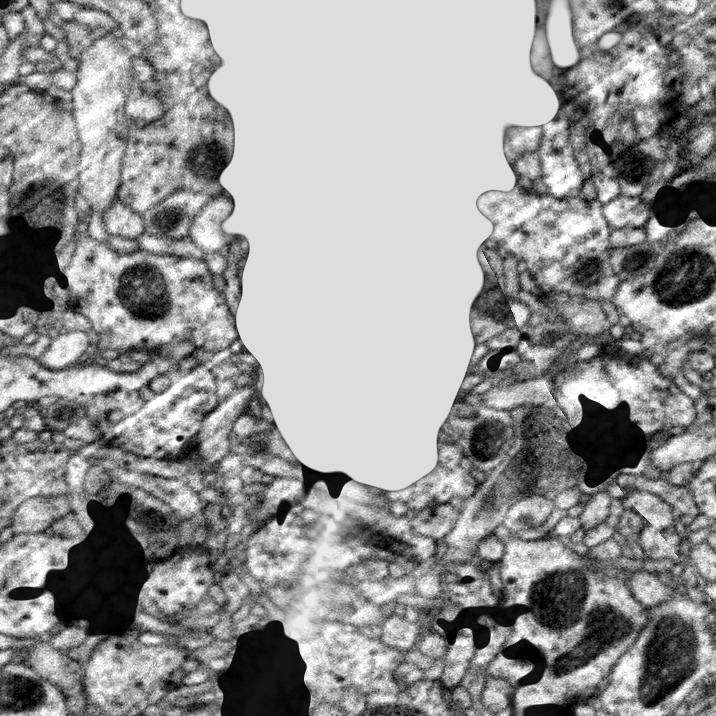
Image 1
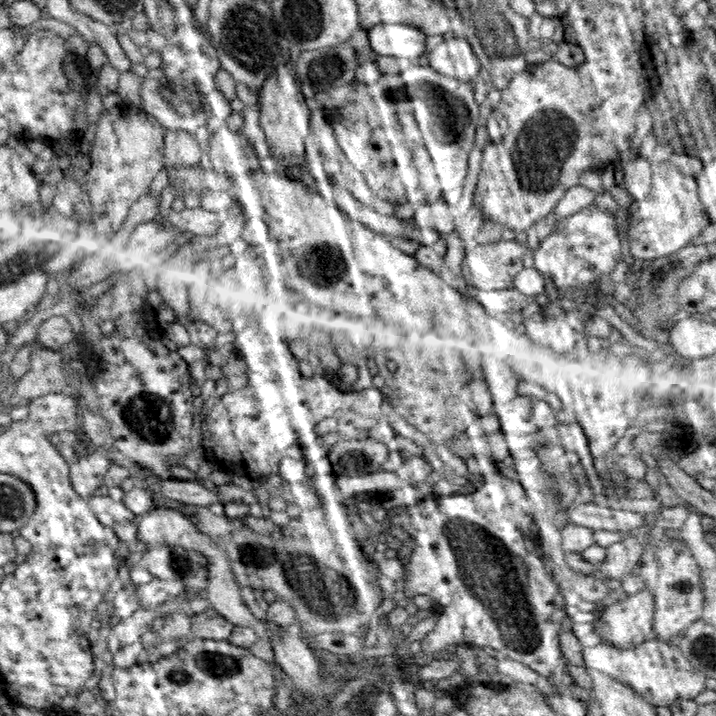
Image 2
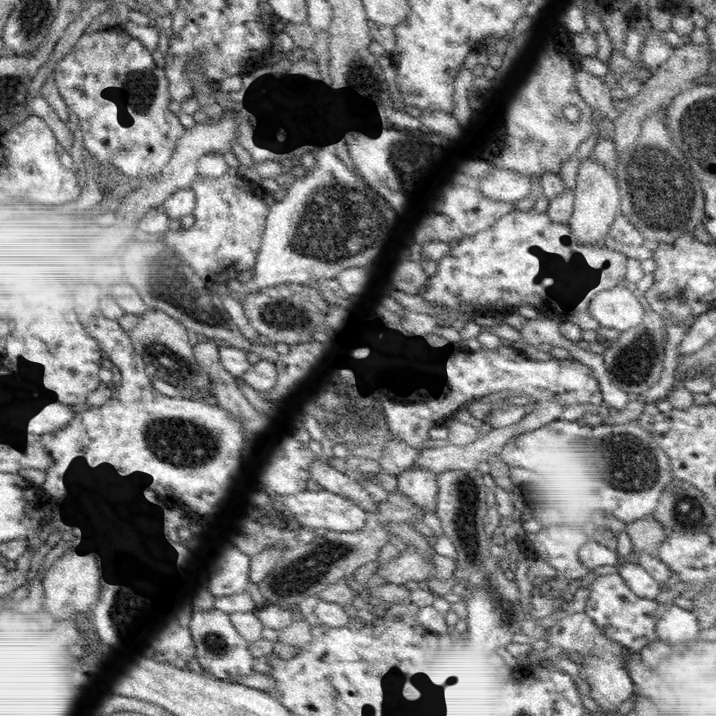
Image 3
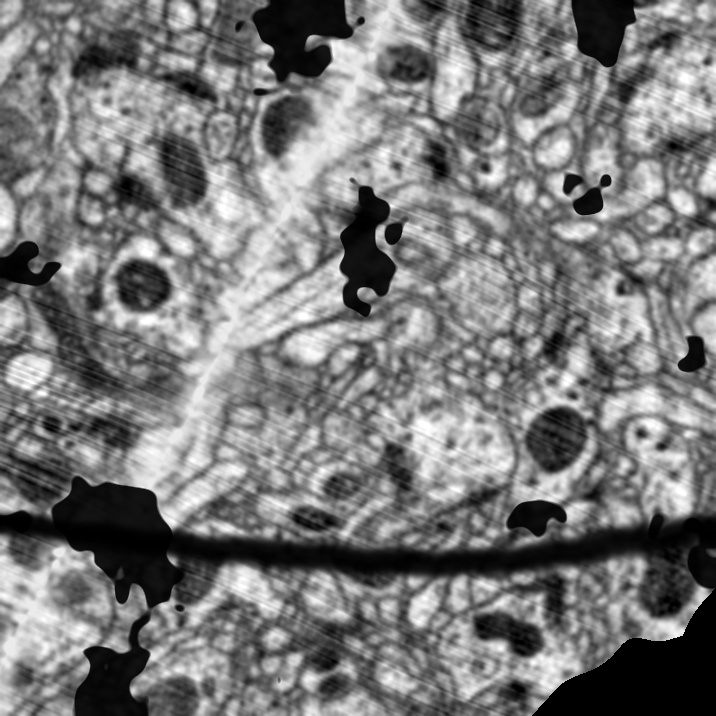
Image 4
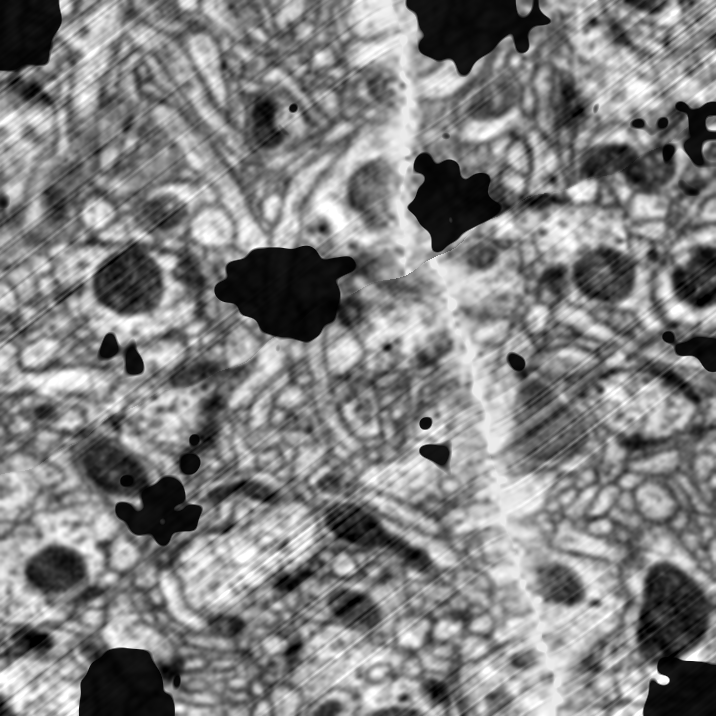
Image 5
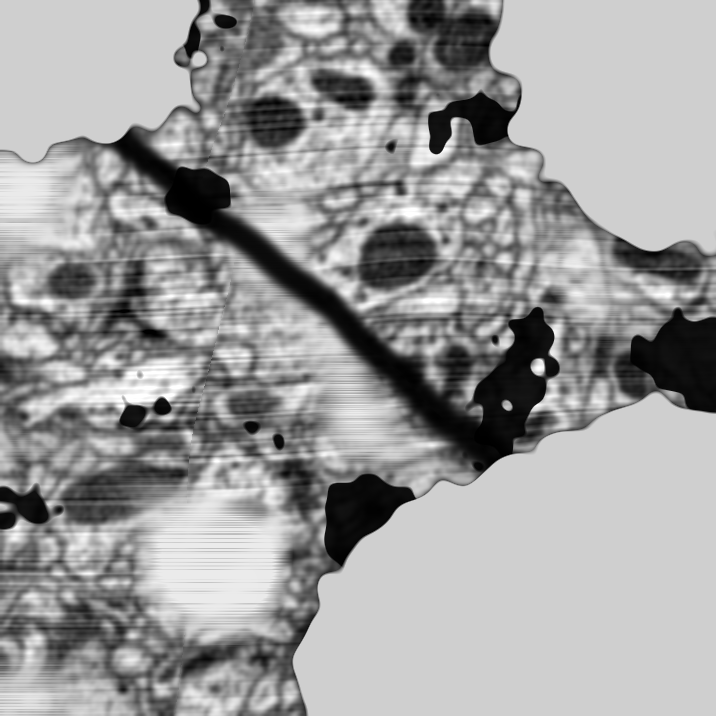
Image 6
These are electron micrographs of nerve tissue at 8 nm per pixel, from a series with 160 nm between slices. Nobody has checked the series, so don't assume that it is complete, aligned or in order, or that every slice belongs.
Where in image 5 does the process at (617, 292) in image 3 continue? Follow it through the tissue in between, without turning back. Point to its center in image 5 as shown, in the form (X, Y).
(34, 356)

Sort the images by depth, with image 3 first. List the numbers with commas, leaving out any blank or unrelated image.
3, 1, 5, 4, 2, 6

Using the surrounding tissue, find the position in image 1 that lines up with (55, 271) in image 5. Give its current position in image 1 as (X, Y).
(73, 273)

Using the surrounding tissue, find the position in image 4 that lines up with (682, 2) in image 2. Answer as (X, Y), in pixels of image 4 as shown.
(42, 16)

